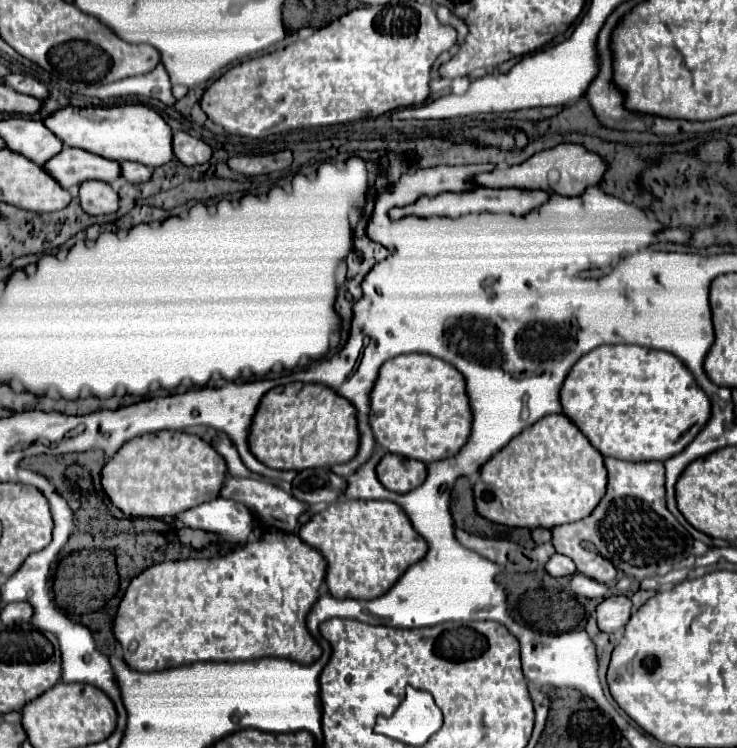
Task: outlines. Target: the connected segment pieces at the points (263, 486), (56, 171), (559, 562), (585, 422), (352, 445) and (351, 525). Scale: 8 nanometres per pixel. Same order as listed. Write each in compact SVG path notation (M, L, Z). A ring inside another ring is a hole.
M228 476L222 484L220 496L244 504L250 512L254 512L266 524L270 524L272 529L286 533L293 533L296 530L298 516L308 510L308 504L302 504L300 500L296 500L292 494L284 492L282 488L278 488L274 484L268 484L268 482L262 482L262 480L250 480L250 478L232 478L232 476Z
M62 148L54 158L50 158L42 166L62 188L70 188L74 184L82 184L86 180L102 180L112 182L120 176L120 164L114 160L106 160L102 156L90 154L82 148Z
M554 554L550 556L550 560L546 562L544 570L550 574L550 576L570 576L576 572L576 566L570 558L562 556L562 554Z
M628 344L598 346L584 354L562 382L560 404L602 456L632 462L672 458L710 418L710 400L676 356Z
M290 382L268 390L252 418L248 434L250 452L268 468L306 470L330 468L348 462L358 452L356 410L348 400L336 396L322 384Z
M346 500L346 502L334 502L326 510L314 514L300 530L298 536L318 550L324 560L328 562L326 566L326 586L328 592L336 598L356 598L356 600L372 600L382 596L392 588L392 584L418 560L424 558L428 546L426 540L412 528L408 516L404 510L386 500Z

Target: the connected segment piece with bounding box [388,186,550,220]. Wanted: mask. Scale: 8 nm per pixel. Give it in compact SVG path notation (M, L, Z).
M476 186L476 188L466 190L466 192L442 192L438 196L420 196L414 204L408 204L408 206L402 206L402 208L392 208L388 214L394 220L404 218L404 216L420 216L420 218L450 216L450 218L458 218L458 216L468 214L468 212L510 212L514 216L524 216L524 214L536 210L538 206L542 206L548 198L550 198L550 192L546 192L546 190L482 188L482 186Z

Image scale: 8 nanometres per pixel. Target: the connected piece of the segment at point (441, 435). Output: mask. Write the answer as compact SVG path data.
M402 354L380 366L370 392L370 428L376 442L392 454L430 464L454 456L470 436L472 414L462 374L430 354Z

